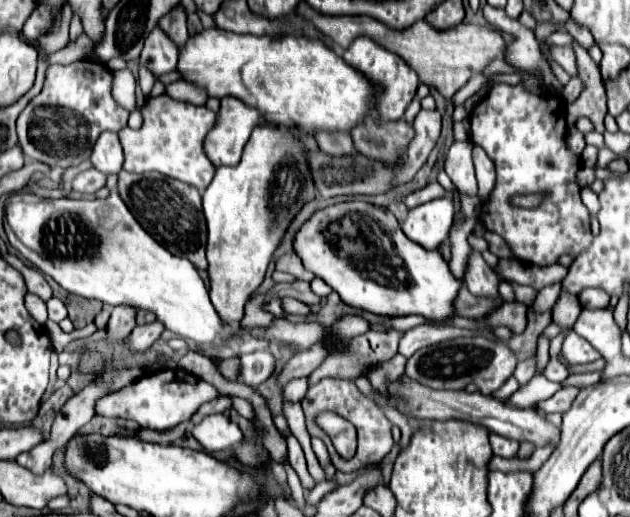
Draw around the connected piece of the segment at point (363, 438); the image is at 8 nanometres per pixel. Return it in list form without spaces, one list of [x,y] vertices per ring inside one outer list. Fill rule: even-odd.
[[[322,378],[318,384],[310,386],[306,396],[302,398],[302,410],[304,410],[304,416],[306,416],[306,428],[308,428],[308,434],[310,436],[316,436],[320,438],[328,452],[330,452],[330,460],[332,464],[336,466],[336,470],[340,472],[354,472],[354,470],[360,470],[360,468],[366,468],[366,466],[372,466],[374,462],[380,462],[392,448],[394,440],[392,440],[392,424],[390,420],[384,416],[384,412],[376,406],[376,402],[372,398],[366,398],[364,394],[360,394],[360,390],[356,388],[356,384],[352,380],[344,380],[338,378]],[[322,410],[332,410],[340,416],[344,416],[346,420],[350,420],[356,430],[358,430],[358,450],[354,454],[354,458],[350,460],[344,460],[332,446],[330,438],[326,436],[326,432],[322,428],[316,426],[314,418],[322,412]]]

